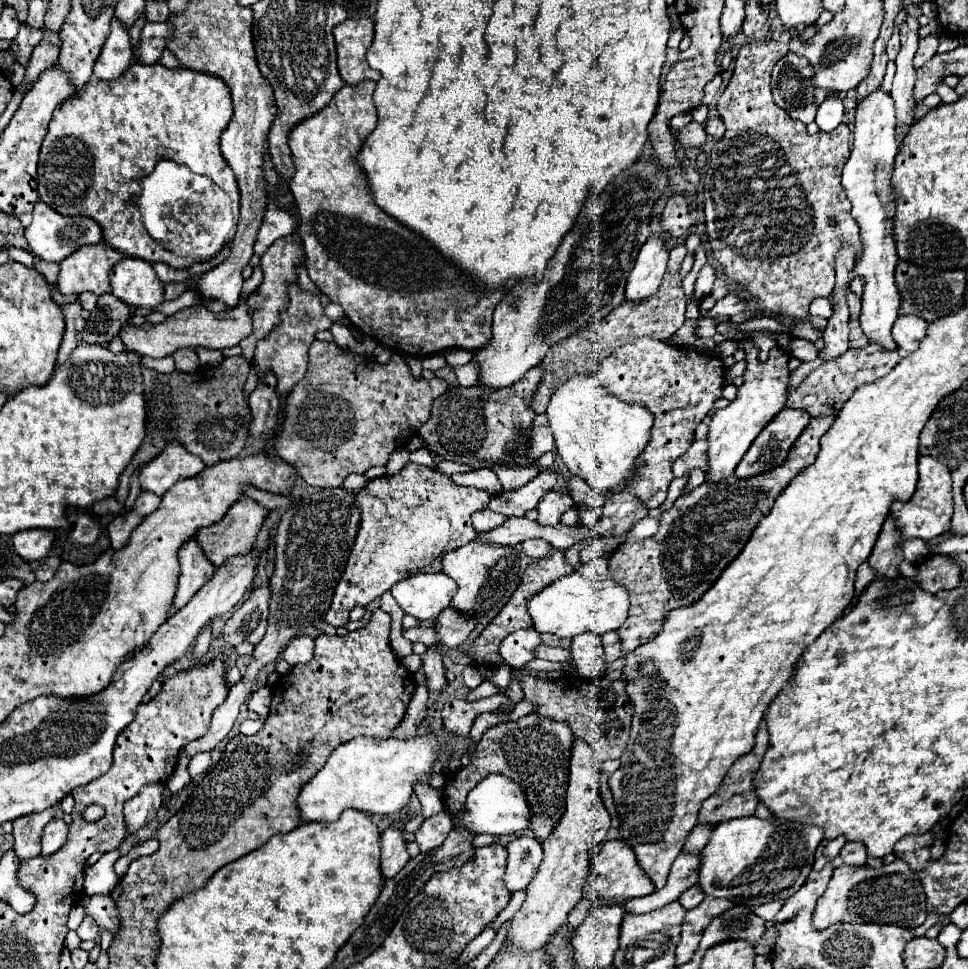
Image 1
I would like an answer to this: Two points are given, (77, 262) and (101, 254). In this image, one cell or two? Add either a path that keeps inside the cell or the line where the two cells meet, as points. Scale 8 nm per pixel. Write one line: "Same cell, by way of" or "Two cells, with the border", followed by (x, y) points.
Same cell, by way of (91, 256)

